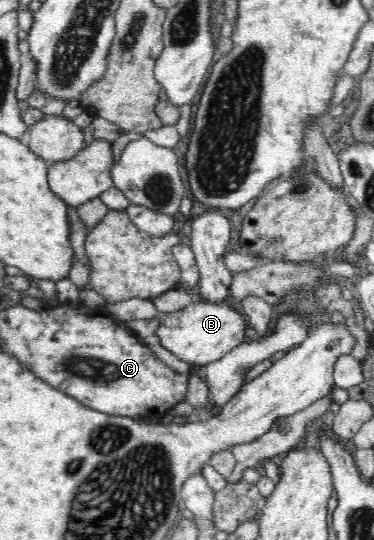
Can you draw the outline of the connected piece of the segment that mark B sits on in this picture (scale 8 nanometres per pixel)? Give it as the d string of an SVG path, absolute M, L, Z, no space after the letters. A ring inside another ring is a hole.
M195 300L176 312L162 313L157 335L162 346L176 354L180 360L191 364L207 365L220 360L232 349L252 339L247 317L240 311L237 301L206 302Z

